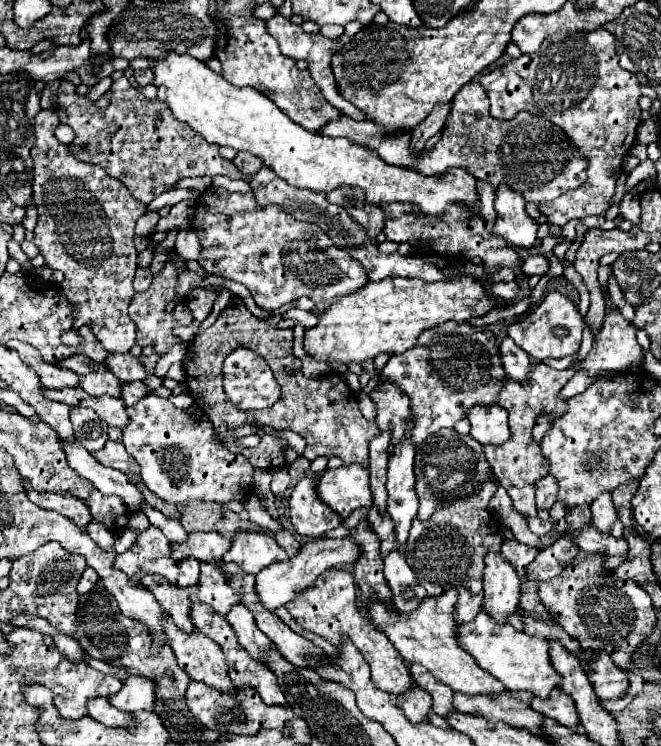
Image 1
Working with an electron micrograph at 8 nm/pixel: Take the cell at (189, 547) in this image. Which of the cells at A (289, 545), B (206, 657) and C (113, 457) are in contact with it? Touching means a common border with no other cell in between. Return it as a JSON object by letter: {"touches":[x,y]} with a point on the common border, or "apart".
{"A":"apart","B":"apart","C":"apart"}

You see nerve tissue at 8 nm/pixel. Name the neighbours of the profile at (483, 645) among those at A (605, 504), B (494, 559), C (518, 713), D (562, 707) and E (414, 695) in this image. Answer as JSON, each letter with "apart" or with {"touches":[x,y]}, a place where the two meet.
{"A":"apart","B":{"touches":[493,617]},"C":{"touches":[520,690]},"D":{"touches":[547,696]},"E":"apart"}

